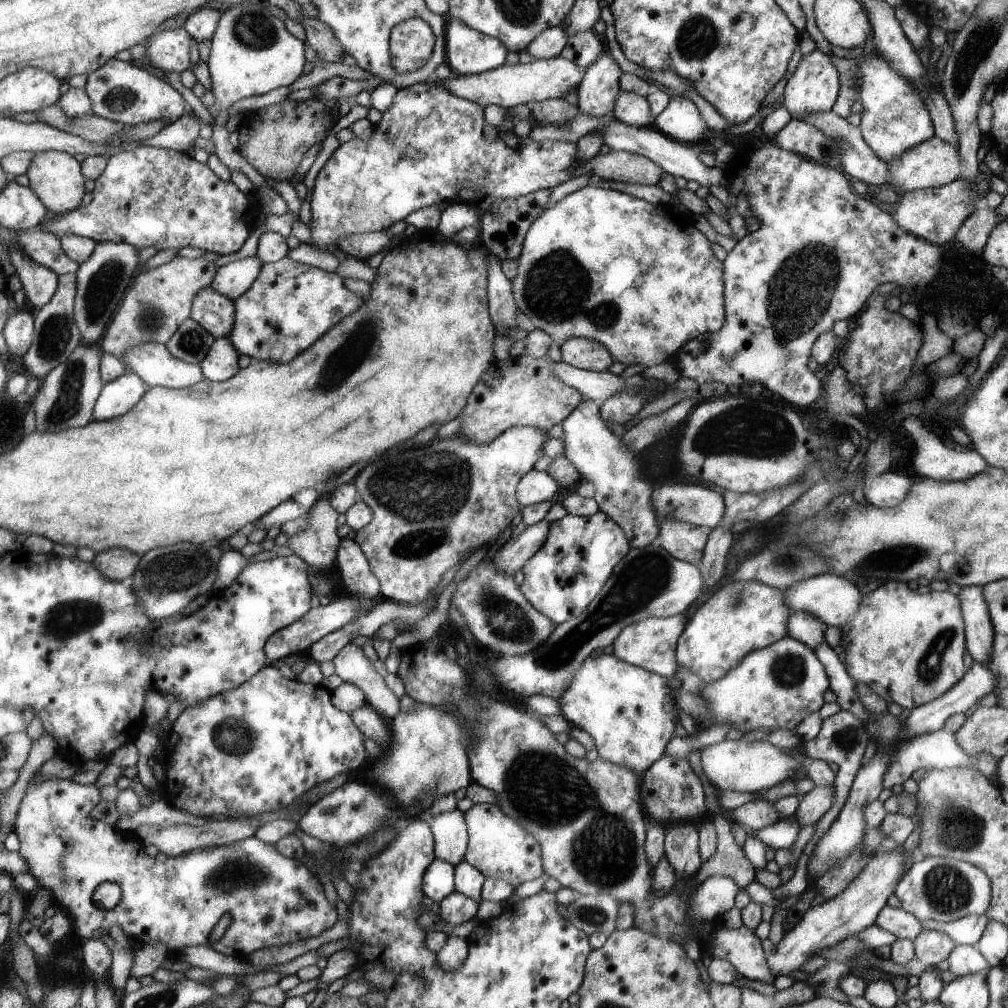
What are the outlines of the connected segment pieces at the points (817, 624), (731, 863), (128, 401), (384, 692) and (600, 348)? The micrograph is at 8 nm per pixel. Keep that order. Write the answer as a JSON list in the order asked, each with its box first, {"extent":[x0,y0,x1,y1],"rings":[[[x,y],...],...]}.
[{"extent":[788,611,827,650],"rings":[[[795,611],[789,619],[788,632],[792,638],[807,643],[808,647],[816,650],[825,640],[824,631],[827,625],[818,617],[806,611]]]},{"extent":[684,812,755,893],"rings":[[[723,812],[712,817],[717,832],[717,848],[714,856],[703,862],[692,876],[691,881],[684,886],[684,892],[688,892],[687,887],[691,887],[691,893],[695,887],[712,875],[730,877],[741,888],[745,889],[755,880],[755,868],[748,860],[745,850],[734,838],[729,819]]]},{"extent":[95,371,150,421],"rings":[[[132,371],[107,383],[95,408],[95,420],[110,421],[114,417],[123,417],[130,413],[148,389],[150,386]]]},{"extent":[332,643,400,721],"rings":[[[347,643],[332,662],[335,674],[344,683],[360,687],[367,704],[388,721],[400,711],[400,699],[388,688],[385,678],[374,669],[373,662],[364,654],[361,646]]]},{"extent":[560,337,616,371],"rings":[[[572,337],[560,343],[562,360],[577,369],[587,371],[608,371],[616,362],[611,351],[598,341]]]}]

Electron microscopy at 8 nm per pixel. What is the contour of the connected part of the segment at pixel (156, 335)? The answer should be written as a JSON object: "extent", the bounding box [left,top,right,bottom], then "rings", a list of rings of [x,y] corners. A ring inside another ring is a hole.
{"extent":[100,256,217,361],"rings":[[[178,256],[153,269],[141,270],[112,319],[104,340],[100,342],[103,350],[125,361],[124,354],[133,346],[144,343],[165,345],[178,326],[191,316],[195,296],[200,290],[211,286],[217,270],[214,262],[206,261],[203,257],[189,259]]]}

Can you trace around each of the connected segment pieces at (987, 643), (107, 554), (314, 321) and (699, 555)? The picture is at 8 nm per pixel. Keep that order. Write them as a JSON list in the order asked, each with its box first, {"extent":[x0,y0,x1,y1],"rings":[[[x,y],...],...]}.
[{"extent":[956,585,994,664],"rings":[[[968,585],[956,595],[963,607],[968,652],[974,661],[984,664],[993,651],[994,631],[984,587]]]},{"extent":[94,547,140,581],"rings":[[[116,547],[97,553],[94,562],[106,578],[126,581],[131,580],[140,559],[138,553]]]},{"extent":[227,257,363,363],"rings":[[[284,257],[273,263],[264,263],[258,280],[242,297],[234,301],[235,321],[227,337],[233,342],[240,355],[246,354],[254,361],[287,363],[306,350],[314,341],[323,337],[344,317],[358,310],[362,303],[363,299],[346,288],[344,279],[338,273],[324,271]]]},{"extent":[659,520,710,566],"rings":[[[662,520],[659,523],[659,532],[662,537],[661,546],[674,558],[699,566],[706,552],[706,544],[710,529],[697,527],[690,523]]]}]

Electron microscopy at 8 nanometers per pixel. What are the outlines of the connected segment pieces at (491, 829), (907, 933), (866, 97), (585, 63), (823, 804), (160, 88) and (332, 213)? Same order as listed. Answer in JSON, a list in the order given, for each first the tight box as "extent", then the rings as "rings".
[{"extent":[465,803,544,888],"rings":[[[478,803],[465,812],[469,843],[465,861],[485,877],[509,882],[514,888],[538,878],[544,872],[539,840],[516,819],[503,813],[498,804]]]},{"extent":[876,901,922,939],"rings":[[[894,901],[888,903],[886,908],[879,914],[876,926],[895,934],[898,939],[916,938],[922,932],[922,924],[917,916],[904,910]]]},{"extent":[856,50,935,163],"rings":[[[875,50],[868,60],[857,61],[856,80],[862,79],[859,93],[863,104],[858,127],[876,156],[889,163],[935,136],[934,119],[915,85],[898,74],[891,63],[879,57]]]},{"extent":[561,30,606,70],"rings":[[[593,30],[576,33],[568,37],[568,44],[561,55],[583,67],[585,70],[599,60],[600,55],[606,51],[605,39]]]},{"extent":[794,785,835,827],"rings":[[[816,785],[813,790],[800,797],[794,816],[802,827],[817,823],[832,806],[835,791],[832,787],[834,788],[831,785]]]},{"extent":[86,59,186,126],"rings":[[[112,59],[89,76],[86,89],[95,102],[96,115],[129,126],[150,121],[162,121],[165,125],[171,125],[186,112],[186,102],[180,92],[176,92],[168,82],[152,76],[150,72],[136,68],[132,61]]]},{"extent":[309,79,664,253],"rings":[[[430,79],[423,83],[416,83],[409,86],[406,89],[398,89],[395,94],[394,102],[392,106],[382,113],[380,122],[373,126],[372,138],[368,142],[363,142],[360,138],[356,137],[350,142],[340,144],[335,152],[330,156],[322,169],[319,171],[315,184],[313,186],[311,195],[311,221],[309,226],[311,234],[311,246],[327,253],[333,253],[338,248],[339,241],[346,236],[358,233],[371,233],[374,231],[387,231],[395,222],[404,220],[410,213],[414,213],[417,210],[424,207],[440,203],[446,205],[449,203],[463,202],[469,205],[480,204],[484,199],[490,196],[492,199],[513,199],[543,188],[557,187],[559,184],[572,180],[577,176],[585,174],[596,175],[601,179],[620,181],[623,183],[632,183],[635,185],[659,185],[660,178],[664,172],[661,166],[658,166],[652,159],[646,158],[644,155],[634,154],[626,151],[611,151],[607,154],[600,152],[596,153],[589,161],[581,163],[577,161],[577,153],[579,148],[577,143],[543,140],[542,142],[534,142],[529,136],[519,139],[519,146],[516,149],[510,148],[505,142],[498,142],[497,139],[493,142],[486,142],[482,135],[482,127],[485,125],[485,112],[484,107],[477,102],[472,102],[470,99],[462,98],[455,95],[452,91],[445,89],[440,83],[434,83],[434,80]]]}]

